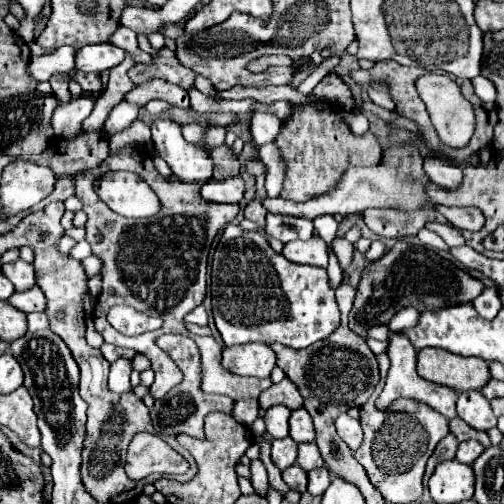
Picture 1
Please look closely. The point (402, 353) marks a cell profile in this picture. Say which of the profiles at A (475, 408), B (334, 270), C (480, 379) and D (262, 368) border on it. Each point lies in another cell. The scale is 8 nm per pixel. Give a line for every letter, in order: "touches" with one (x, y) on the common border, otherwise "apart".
A: touches (456, 406)
B: apart
C: touches (431, 381)
D: apart

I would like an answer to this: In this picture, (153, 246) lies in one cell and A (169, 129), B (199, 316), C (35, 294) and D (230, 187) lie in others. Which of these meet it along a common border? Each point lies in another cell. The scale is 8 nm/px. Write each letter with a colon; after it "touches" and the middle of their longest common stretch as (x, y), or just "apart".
A: touches (185, 181)
B: touches (188, 312)
C: apart
D: touches (212, 201)

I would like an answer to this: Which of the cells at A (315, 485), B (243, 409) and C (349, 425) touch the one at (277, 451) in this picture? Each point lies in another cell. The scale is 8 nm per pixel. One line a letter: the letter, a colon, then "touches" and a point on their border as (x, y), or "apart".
A: apart
B: apart
C: apart

